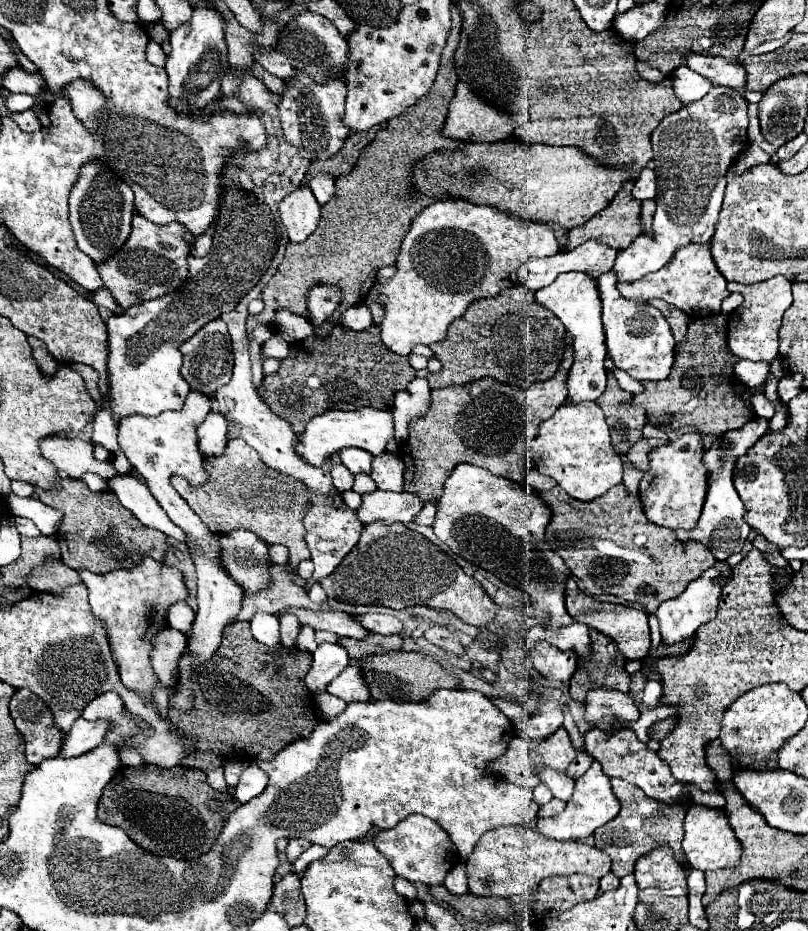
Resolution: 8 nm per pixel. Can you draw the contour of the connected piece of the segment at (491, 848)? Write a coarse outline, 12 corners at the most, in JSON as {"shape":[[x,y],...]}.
{"shape":[[528,824],[486,832],[472,894],[510,898],[548,876],[610,872],[610,856]]}

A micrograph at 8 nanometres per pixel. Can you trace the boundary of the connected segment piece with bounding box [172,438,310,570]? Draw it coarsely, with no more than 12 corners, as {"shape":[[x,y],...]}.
{"shape":[[240,438],[206,456],[210,480],[172,486],[212,532],[246,528],[310,560],[310,490]]}

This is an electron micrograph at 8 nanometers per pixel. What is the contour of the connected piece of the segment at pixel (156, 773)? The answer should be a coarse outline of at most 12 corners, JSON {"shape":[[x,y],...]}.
{"shape":[[120,768],[98,818],[196,858],[240,804],[200,770]]}

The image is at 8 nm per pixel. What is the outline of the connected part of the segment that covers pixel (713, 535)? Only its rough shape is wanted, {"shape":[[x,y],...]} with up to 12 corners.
{"shape":[[756,416],[704,452],[702,516],[688,540],[716,560],[740,552],[750,526],[732,484],[738,456],[770,428]]}

